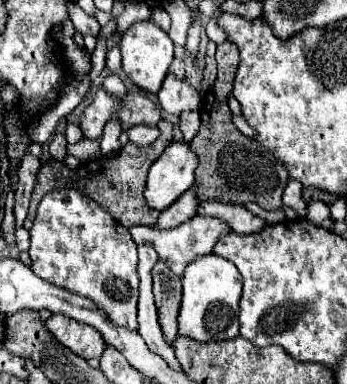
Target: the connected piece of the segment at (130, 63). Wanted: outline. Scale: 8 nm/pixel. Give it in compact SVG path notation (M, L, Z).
M141 21L141 23L135 23L131 25L123 37L121 37L121 63L123 63L123 71L127 73L127 77L137 85L141 87L143 91L149 91L149 93L157 93L165 75L167 75L167 69L173 61L173 41L169 39L169 35L155 27L153 21Z

